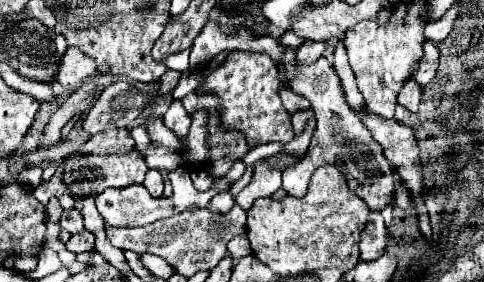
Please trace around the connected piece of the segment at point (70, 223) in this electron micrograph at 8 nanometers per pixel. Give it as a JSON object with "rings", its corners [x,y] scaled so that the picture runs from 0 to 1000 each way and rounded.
{"rings":[[[157,738],[140,745],[140,752],[128,752],[128,773],[124,773],[124,809],[128,816],[140,816],[145,830],[157,830],[174,812],[171,770]]]}

